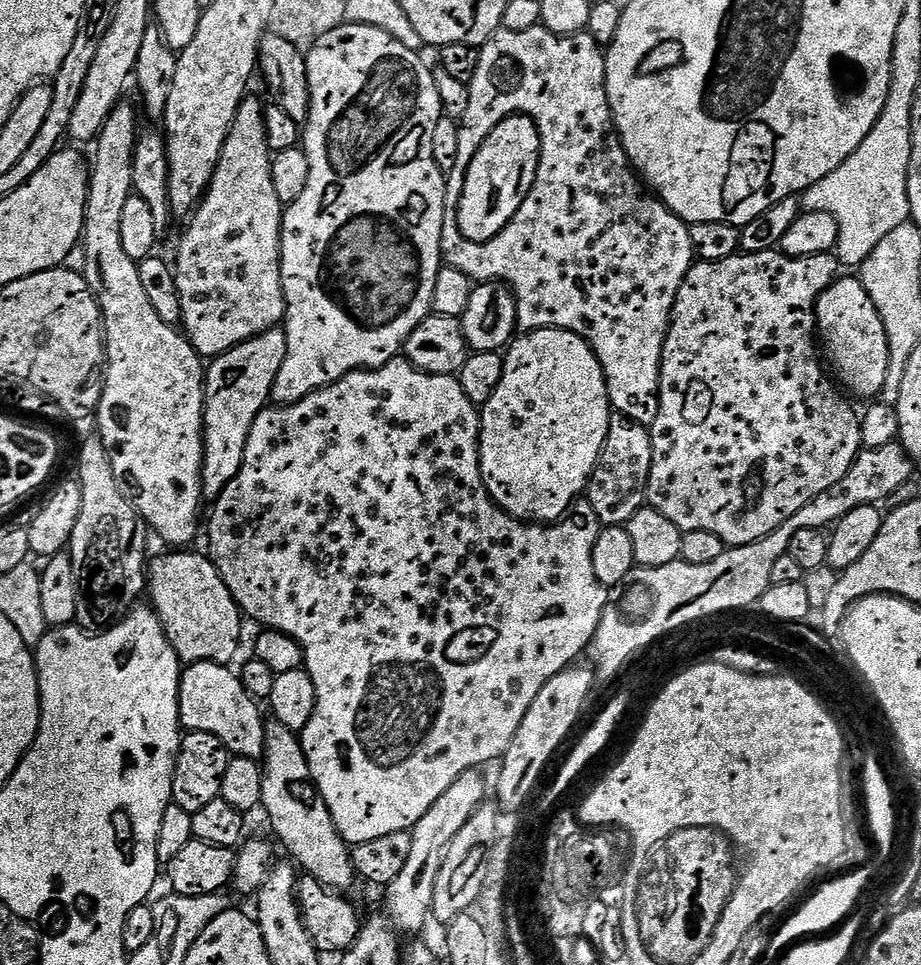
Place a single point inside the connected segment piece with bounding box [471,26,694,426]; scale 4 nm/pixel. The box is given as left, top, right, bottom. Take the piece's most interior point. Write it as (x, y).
(602, 256)

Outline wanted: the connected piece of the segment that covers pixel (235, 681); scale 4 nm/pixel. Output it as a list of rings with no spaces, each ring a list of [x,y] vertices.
[[[203,660],[188,664],[180,674],[180,723],[194,732],[210,732],[228,747],[229,753],[259,761],[264,755],[264,729],[266,719],[260,713],[261,705],[244,690],[244,684],[231,667]]]

